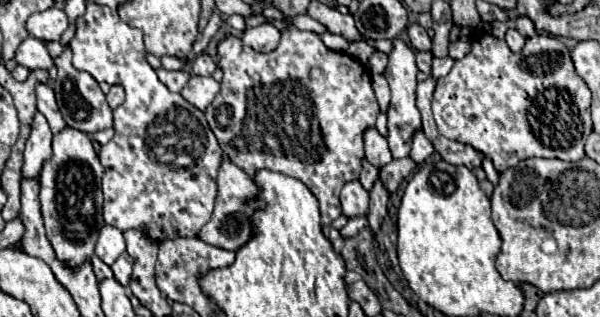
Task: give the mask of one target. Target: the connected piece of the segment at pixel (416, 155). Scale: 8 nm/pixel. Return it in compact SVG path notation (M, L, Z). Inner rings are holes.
M417 131L417 133L413 135L413 145L411 145L409 157L411 157L415 163L423 163L431 153L433 153L433 145L429 143L429 139L425 137L423 131Z

